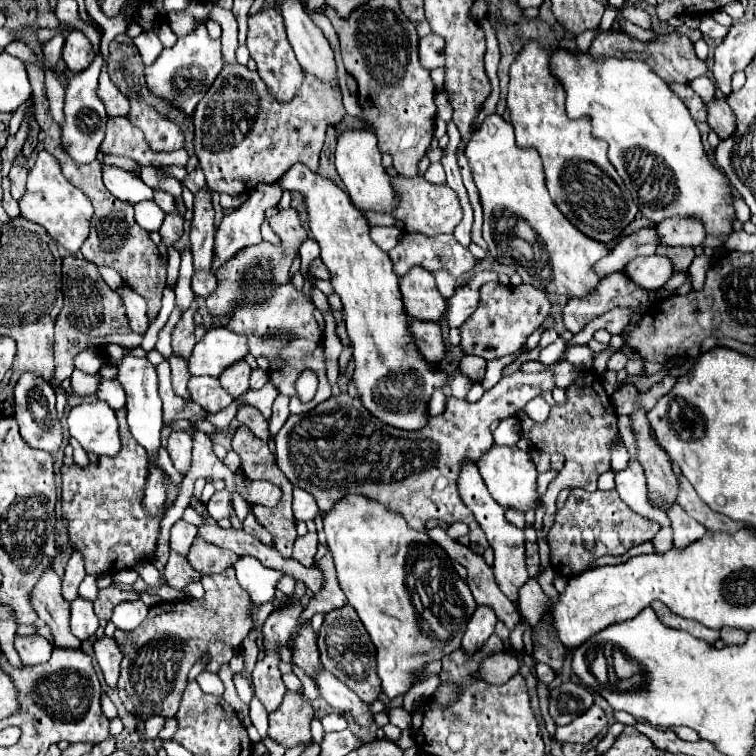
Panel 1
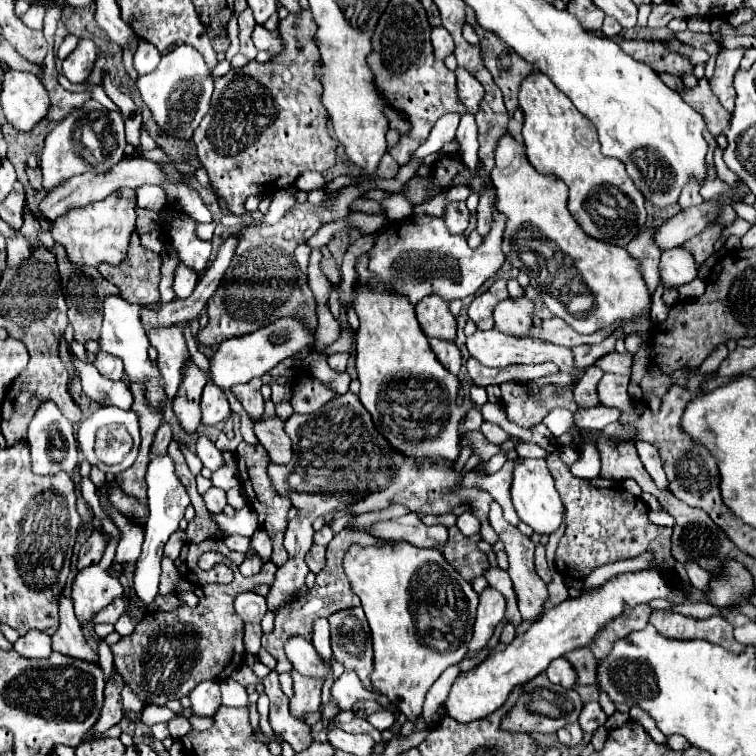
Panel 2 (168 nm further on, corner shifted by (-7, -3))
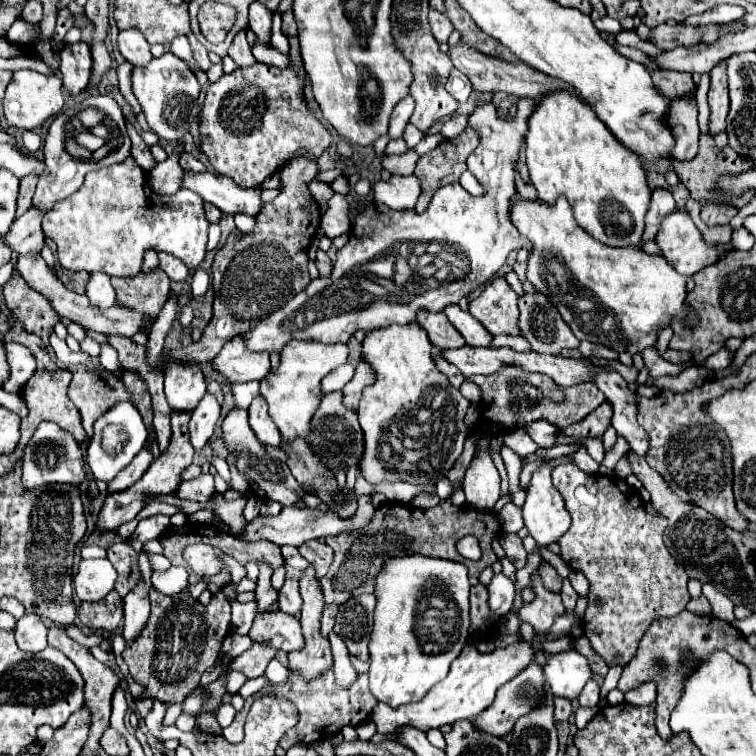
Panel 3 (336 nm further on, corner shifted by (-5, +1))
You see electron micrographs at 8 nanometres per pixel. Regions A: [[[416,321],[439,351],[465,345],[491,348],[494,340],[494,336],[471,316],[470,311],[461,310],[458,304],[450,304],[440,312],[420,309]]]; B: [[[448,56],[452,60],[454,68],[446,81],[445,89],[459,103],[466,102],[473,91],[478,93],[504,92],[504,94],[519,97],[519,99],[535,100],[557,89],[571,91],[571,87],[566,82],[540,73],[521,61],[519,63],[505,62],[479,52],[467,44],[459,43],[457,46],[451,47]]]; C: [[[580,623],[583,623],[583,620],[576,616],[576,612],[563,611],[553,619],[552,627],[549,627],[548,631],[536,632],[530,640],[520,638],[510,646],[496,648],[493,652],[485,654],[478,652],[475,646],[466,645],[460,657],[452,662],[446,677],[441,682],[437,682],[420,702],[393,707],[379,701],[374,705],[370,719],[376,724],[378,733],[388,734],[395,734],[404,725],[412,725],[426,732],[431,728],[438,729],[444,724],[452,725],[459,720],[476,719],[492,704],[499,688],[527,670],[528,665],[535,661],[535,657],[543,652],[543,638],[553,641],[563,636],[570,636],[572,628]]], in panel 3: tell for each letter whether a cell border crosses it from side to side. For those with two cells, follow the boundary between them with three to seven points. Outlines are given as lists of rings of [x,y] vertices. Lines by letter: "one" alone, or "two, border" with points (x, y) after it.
A: two, border (442, 311), (457, 329), (466, 344)
B: two, border (454, 67), (467, 78), (473, 90)
C: one

